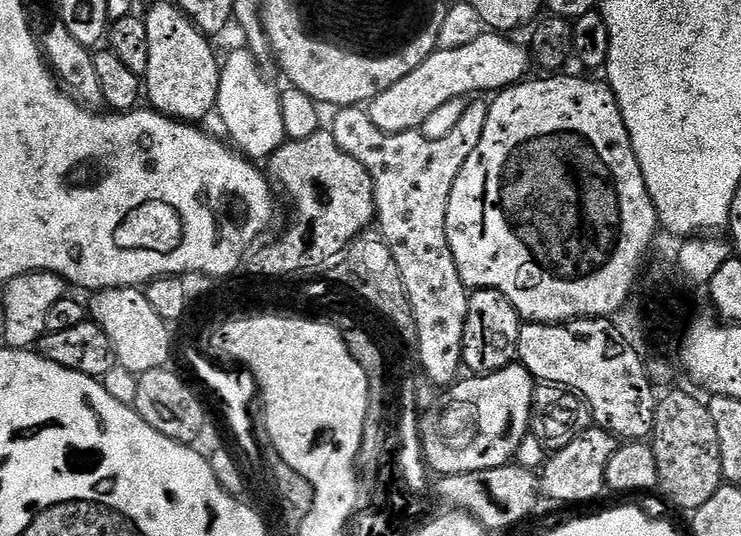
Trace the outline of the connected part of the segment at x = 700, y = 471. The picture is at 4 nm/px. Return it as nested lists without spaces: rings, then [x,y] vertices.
[[[668,392],[665,396],[661,395],[656,405],[656,420],[652,424],[650,443],[652,445],[654,458],[658,462],[658,478],[660,479],[658,485],[659,491],[664,491],[664,496],[670,503],[677,504],[680,508],[695,510],[702,507],[704,503],[710,501],[711,496],[714,495],[722,485],[724,471],[722,470],[722,450],[720,449],[720,443],[718,442],[718,430],[714,430],[714,418],[710,418],[710,410],[703,399],[700,401],[698,397],[691,396],[688,392]]]

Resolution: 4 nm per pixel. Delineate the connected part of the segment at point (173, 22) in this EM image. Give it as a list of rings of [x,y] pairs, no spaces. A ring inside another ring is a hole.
[[[175,3],[156,4],[144,16],[146,38],[150,41],[150,62],[142,77],[146,85],[146,100],[164,116],[185,122],[200,122],[203,116],[213,115],[221,61],[207,35]]]

